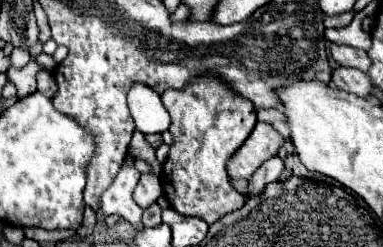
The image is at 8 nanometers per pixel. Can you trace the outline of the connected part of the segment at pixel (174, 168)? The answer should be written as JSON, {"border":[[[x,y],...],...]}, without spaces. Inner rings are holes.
{"border":[[[214,76],[196,78],[184,90],[168,88],[162,92],[162,102],[172,116],[168,130],[174,136],[160,174],[168,204],[178,214],[196,216],[208,224],[214,224],[224,214],[242,208],[246,194],[238,192],[230,184],[226,164],[256,126],[254,104],[238,98]]]}

